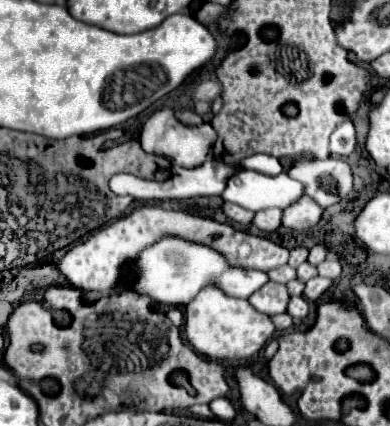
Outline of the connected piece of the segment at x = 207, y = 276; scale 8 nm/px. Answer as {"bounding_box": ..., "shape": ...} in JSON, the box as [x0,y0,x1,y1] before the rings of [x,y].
{"bounding_box":[133,237,269,305],"shape":[[[177,237],[163,239],[159,243],[155,243],[153,247],[145,249],[137,257],[137,261],[135,261],[137,279],[135,279],[133,289],[137,293],[153,297],[157,303],[187,305],[205,283],[215,283],[217,287],[221,287],[231,297],[249,299],[257,289],[261,289],[269,281],[267,273],[229,267],[225,263],[225,259],[217,257],[217,255],[219,255],[217,251],[213,251],[213,249],[209,249],[205,245],[181,241]]]}

